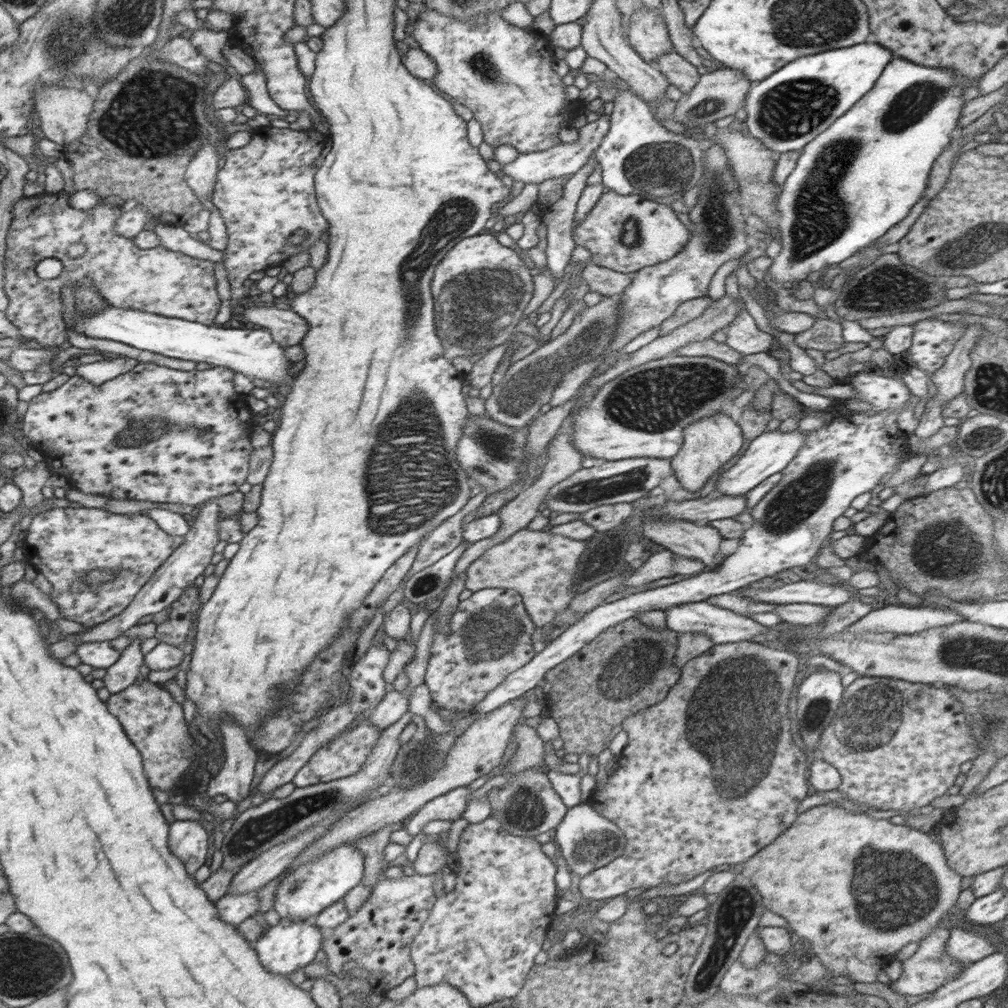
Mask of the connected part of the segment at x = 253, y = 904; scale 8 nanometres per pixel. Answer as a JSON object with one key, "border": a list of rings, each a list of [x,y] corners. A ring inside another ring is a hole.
{"border":[[[257,888],[246,894],[226,894],[219,898],[219,914],[222,919],[234,926],[244,922],[246,918],[250,918],[256,914],[259,907],[259,898],[257,894],[263,889]]]}

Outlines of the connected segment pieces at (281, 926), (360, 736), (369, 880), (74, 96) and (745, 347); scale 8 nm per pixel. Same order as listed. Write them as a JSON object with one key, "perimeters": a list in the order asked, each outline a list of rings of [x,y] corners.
{"perimeters":[[[[281,918],[278,925],[268,926],[256,940],[256,950],[260,961],[268,971],[271,971],[272,974],[289,976],[292,972],[305,967],[315,959],[316,953],[323,946],[326,935],[327,933],[315,923],[307,922],[307,920]]],[[[370,719],[359,722],[353,729],[342,733],[327,745],[317,749],[309,758],[309,761],[296,773],[291,782],[298,788],[304,788],[305,786],[332,782],[332,780],[356,774],[362,768],[362,765],[368,761],[368,757],[372,754],[381,735],[381,731],[370,722]]],[[[403,823],[389,824],[368,836],[363,836],[355,845],[364,857],[364,872],[362,884],[372,889],[379,884],[384,877],[388,863],[384,859],[384,848],[388,846],[390,834],[394,830],[404,828]]],[[[40,87],[34,89],[36,97],[36,111],[40,130],[44,132],[44,138],[63,146],[70,144],[72,140],[78,140],[88,129],[88,120],[93,110],[93,99],[86,90],[64,87]]],[[[744,308],[734,319],[734,323],[728,325],[725,333],[727,336],[725,343],[732,350],[743,355],[758,354],[758,352],[768,353],[774,344],[774,337],[759,330],[754,319]]]]}

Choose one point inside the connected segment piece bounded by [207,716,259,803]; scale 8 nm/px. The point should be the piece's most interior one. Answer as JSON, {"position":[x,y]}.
{"position":[236,775]}

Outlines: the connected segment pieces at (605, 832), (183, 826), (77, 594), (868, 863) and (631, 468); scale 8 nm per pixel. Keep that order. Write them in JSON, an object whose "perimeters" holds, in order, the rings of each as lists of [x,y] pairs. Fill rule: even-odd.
{"perimeters":[[[[581,802],[579,806],[570,808],[553,832],[553,842],[558,846],[558,852],[567,860],[569,869],[581,877],[620,857],[626,841],[625,833],[611,820],[594,811],[591,802]]],[[[177,820],[171,824],[169,845],[172,853],[182,859],[192,874],[206,864],[208,858],[208,832],[194,820]]],[[[55,508],[37,514],[23,534],[25,561],[52,583],[50,600],[58,606],[63,618],[90,628],[98,622],[88,620],[88,614],[116,616],[156,570],[168,560],[184,537],[167,534],[147,514],[115,514],[98,508]],[[92,570],[112,570],[114,577],[100,585],[86,585],[85,577]]],[[[822,804],[806,810],[769,845],[759,850],[755,856],[751,856],[742,864],[743,869],[740,874],[749,878],[753,885],[761,894],[766,909],[775,912],[785,918],[788,927],[800,938],[804,938],[808,943],[806,954],[818,956],[822,964],[833,972],[833,976],[848,974],[853,982],[864,982],[866,984],[875,982],[878,971],[894,958],[903,946],[909,942],[918,941],[927,936],[928,933],[936,929],[944,914],[947,914],[956,906],[958,895],[962,892],[962,876],[948,866],[945,850],[940,843],[932,839],[918,828],[916,824],[906,823],[896,825],[890,823],[888,819],[876,819],[868,814],[856,814],[852,810],[842,808],[836,804]]],[[[625,458],[596,463],[591,468],[582,467],[566,480],[552,487],[544,501],[549,510],[559,513],[581,513],[601,505],[632,503],[641,497],[647,497],[652,488],[656,488],[663,478],[673,474],[671,459],[665,458]]]]}

